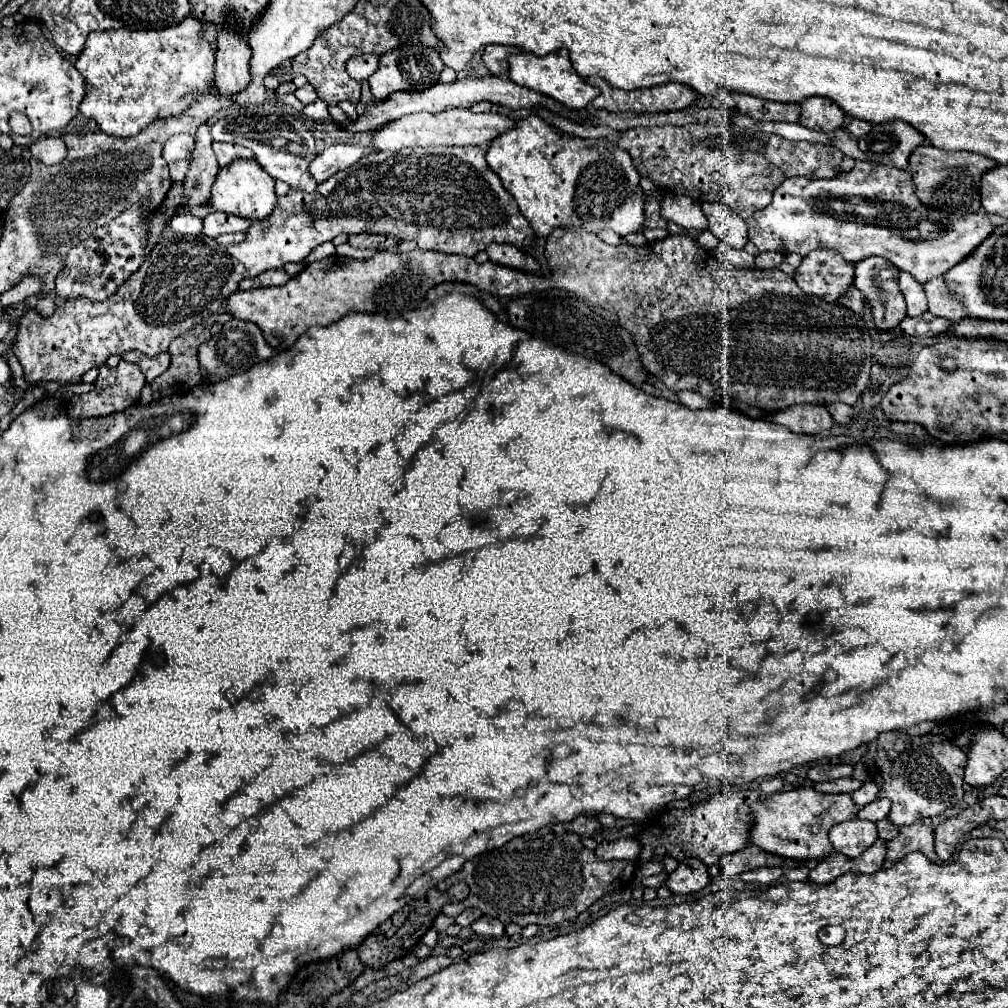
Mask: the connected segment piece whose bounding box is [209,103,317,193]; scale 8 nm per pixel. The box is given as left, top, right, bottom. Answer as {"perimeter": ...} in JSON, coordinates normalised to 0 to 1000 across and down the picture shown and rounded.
{"perimeter":[[[261,102],[261,104],[243,104],[241,112],[237,106],[225,108],[215,116],[215,120],[209,124],[209,136],[211,140],[221,140],[221,142],[235,142],[253,152],[255,162],[275,176],[277,180],[287,182],[293,188],[301,189],[311,189],[314,184],[311,184],[311,176],[307,176],[307,160],[314,154],[313,150],[313,140],[309,130],[303,128],[303,124],[289,116],[283,108],[279,108],[273,102]]]}

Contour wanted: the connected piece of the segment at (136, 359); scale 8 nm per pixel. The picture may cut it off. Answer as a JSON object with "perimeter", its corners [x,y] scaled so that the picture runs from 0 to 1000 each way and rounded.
{"perimeter":[[[124,350],[122,356],[134,360],[142,368],[146,378],[152,378],[168,364],[168,350],[158,350],[156,354],[144,354],[142,350]]]}

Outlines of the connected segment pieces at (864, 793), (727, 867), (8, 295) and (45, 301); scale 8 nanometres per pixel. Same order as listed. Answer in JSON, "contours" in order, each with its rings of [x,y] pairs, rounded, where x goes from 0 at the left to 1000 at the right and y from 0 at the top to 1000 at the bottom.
{"contours":[[[[862,775],[862,777],[856,777],[856,781],[854,783],[850,783],[850,785],[846,785],[844,787],[844,791],[846,791],[846,795],[850,797],[850,799],[860,799],[860,797],[864,797],[864,795],[868,795],[870,793],[870,779],[866,777],[866,775]]],[[[741,838],[739,842],[727,846],[727,848],[719,848],[715,854],[715,866],[719,866],[721,870],[729,870],[735,868],[739,864],[751,862],[751,860],[791,860],[791,854],[761,846],[757,842],[751,842],[749,838]]],[[[27,275],[27,279],[21,279],[19,283],[15,283],[13,287],[5,289],[1,293],[1,301],[3,303],[15,303],[15,301],[21,301],[25,299],[27,295],[35,293],[41,285],[41,277],[35,277],[35,275]]],[[[43,295],[43,297],[39,297],[35,309],[37,309],[41,314],[49,314],[49,313],[55,309],[55,299],[53,299],[51,295]]]]}

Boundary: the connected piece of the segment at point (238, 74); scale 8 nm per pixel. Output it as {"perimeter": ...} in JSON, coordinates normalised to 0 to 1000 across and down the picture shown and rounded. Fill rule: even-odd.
{"perimeter":[[[221,25],[215,33],[213,82],[223,94],[243,88],[247,82],[247,45],[239,31]]]}

